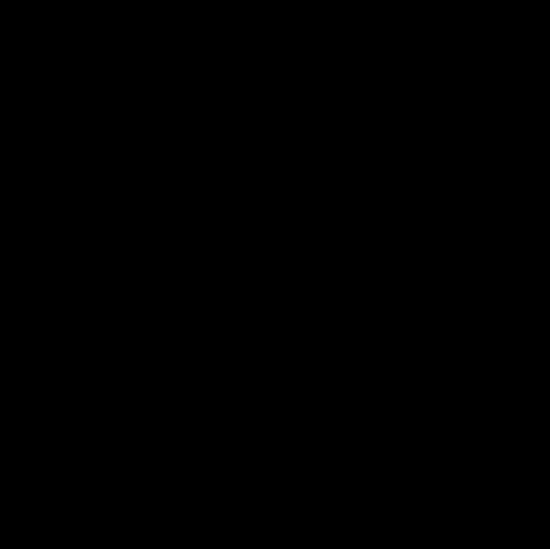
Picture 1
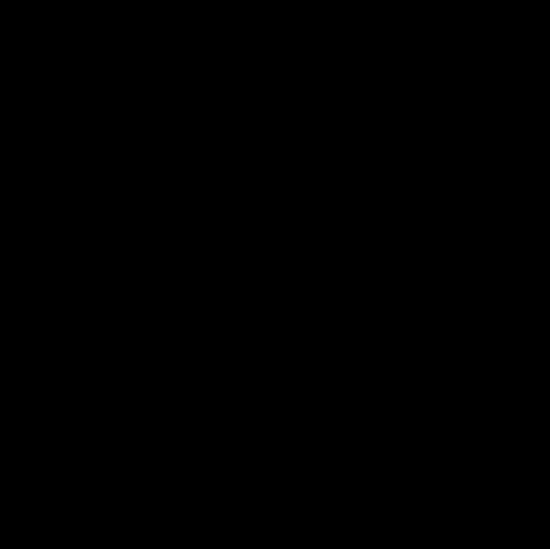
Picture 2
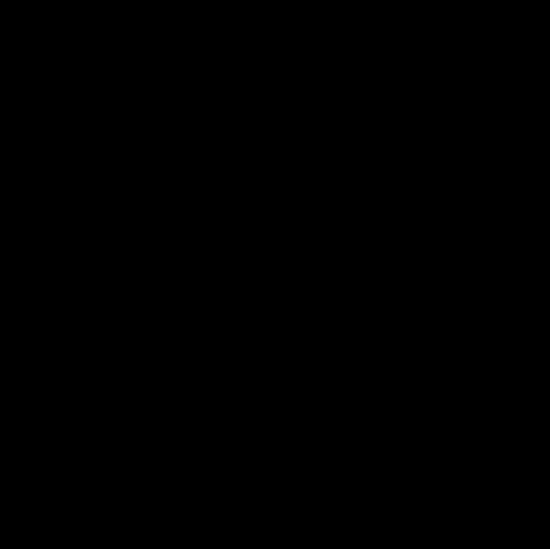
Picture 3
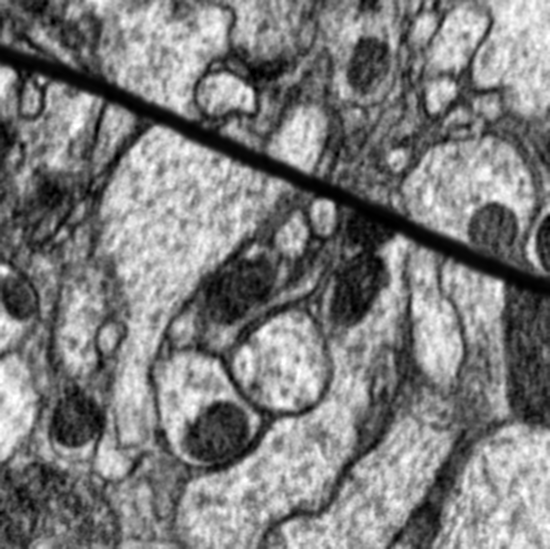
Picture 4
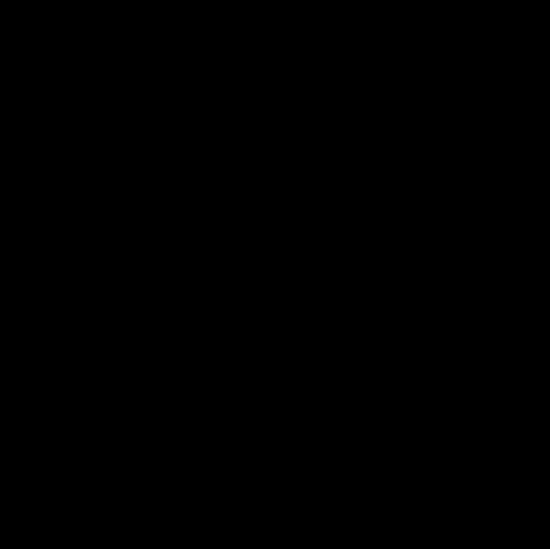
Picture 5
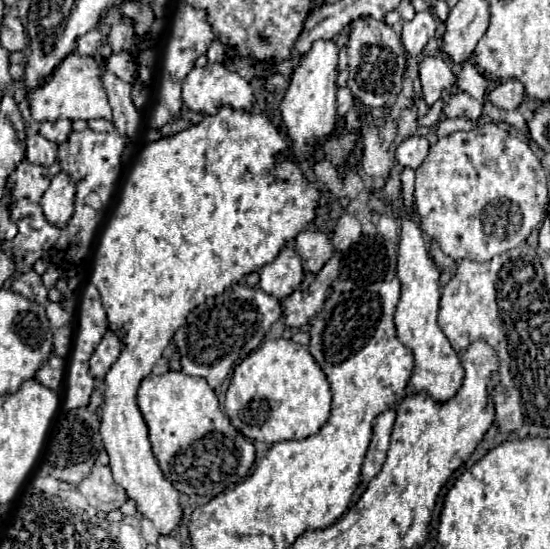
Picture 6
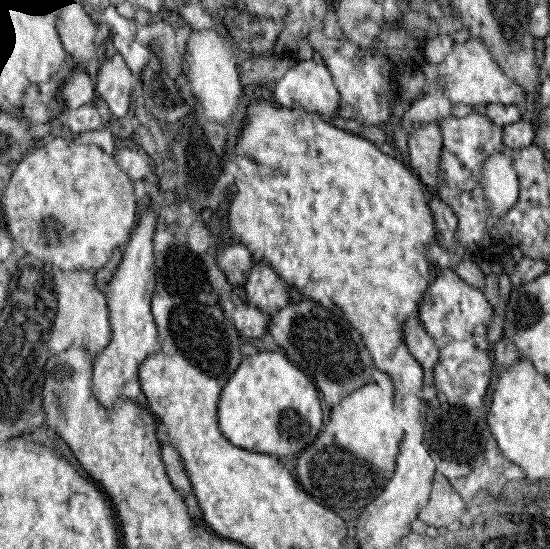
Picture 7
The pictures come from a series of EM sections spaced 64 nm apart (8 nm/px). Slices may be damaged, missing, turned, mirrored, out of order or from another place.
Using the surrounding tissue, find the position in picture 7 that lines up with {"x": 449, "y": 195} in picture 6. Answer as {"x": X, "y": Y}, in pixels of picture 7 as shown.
{"x": 101, "y": 206}

